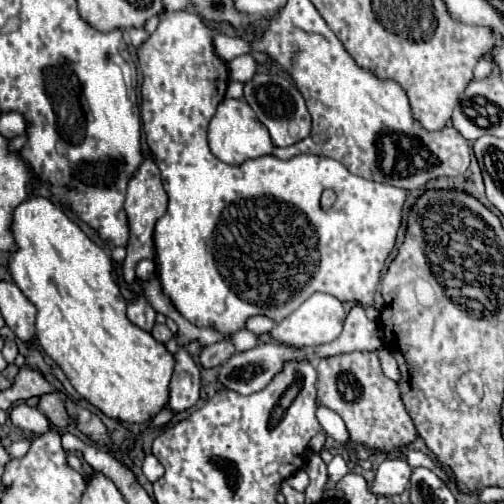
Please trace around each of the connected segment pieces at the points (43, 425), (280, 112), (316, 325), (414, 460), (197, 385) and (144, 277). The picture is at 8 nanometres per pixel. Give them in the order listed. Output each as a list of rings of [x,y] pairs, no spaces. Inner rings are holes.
[[[27,404],[13,406],[11,420],[21,430],[27,430],[27,432],[33,432],[33,434],[43,434],[43,432],[49,430],[49,420],[45,418],[45,414],[41,414],[39,410],[35,410]]]
[[[255,74],[249,82],[245,82],[245,100],[257,114],[257,118],[267,126],[271,140],[275,146],[291,146],[311,132],[311,116],[305,106],[305,100],[301,92],[283,76],[279,74]],[[297,124],[297,132],[293,132],[293,126]]]
[[[313,294],[311,298],[307,298],[293,314],[289,314],[285,320],[277,322],[275,328],[269,332],[273,340],[283,342],[283,344],[291,344],[291,346],[317,346],[317,344],[327,344],[333,342],[343,328],[345,322],[345,310],[343,304],[331,296],[331,294]]]
[[[410,446],[401,448],[401,453],[407,458],[409,465],[412,468],[426,467],[432,470],[446,484],[451,480],[451,476],[447,474],[441,466],[432,459],[429,455],[412,449]]]
[[[179,350],[175,354],[175,372],[171,380],[171,400],[169,408],[183,412],[187,408],[193,408],[199,402],[199,392],[201,392],[201,372],[195,360],[185,352]]]
[[[141,260],[137,264],[137,278],[141,282],[149,282],[151,276],[153,276],[153,272],[155,272],[155,262],[153,260]]]

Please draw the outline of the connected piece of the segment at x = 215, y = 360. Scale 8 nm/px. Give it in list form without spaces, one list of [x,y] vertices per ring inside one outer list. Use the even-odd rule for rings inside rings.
[[[227,340],[215,342],[215,344],[205,346],[205,348],[201,350],[201,354],[199,354],[199,364],[201,364],[203,368],[215,368],[215,366],[223,364],[233,352],[235,352],[235,348],[233,348],[231,342],[227,342]]]

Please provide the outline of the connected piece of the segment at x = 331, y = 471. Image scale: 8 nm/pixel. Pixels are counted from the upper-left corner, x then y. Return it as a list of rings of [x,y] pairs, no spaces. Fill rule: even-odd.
[[[337,454],[333,456],[333,459],[327,465],[327,472],[328,481],[325,485],[325,490],[334,488],[336,483],[349,472],[349,468],[343,457]]]

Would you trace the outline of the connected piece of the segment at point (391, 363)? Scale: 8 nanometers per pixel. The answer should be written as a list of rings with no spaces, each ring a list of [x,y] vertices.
[[[381,348],[377,354],[379,354],[379,362],[381,362],[381,368],[383,368],[383,374],[397,382],[399,380],[399,370],[397,370],[397,362],[391,356],[391,352],[387,348]]]

